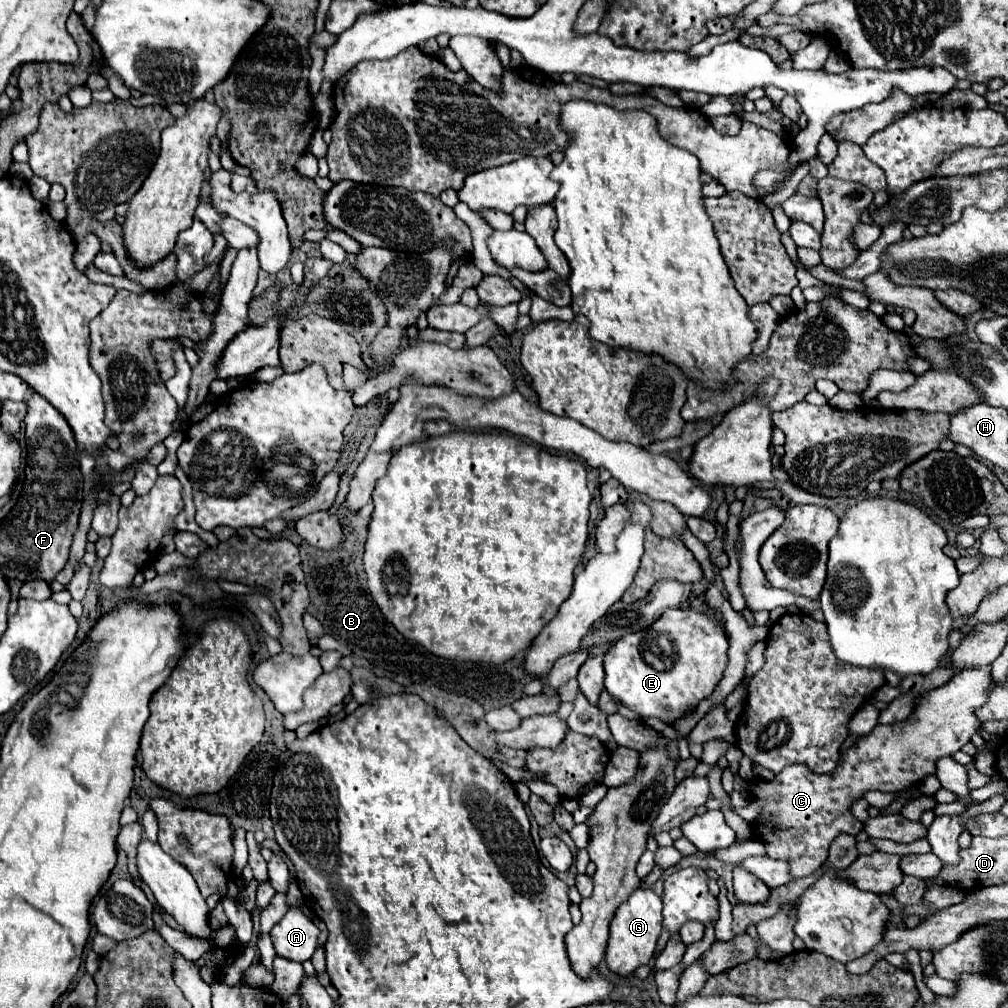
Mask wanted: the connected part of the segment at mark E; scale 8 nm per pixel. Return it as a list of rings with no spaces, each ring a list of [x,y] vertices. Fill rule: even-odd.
[[[675,607],[667,609],[651,627],[629,633],[623,639],[619,639],[605,655],[605,689],[619,699],[625,707],[635,711],[639,719],[661,719],[663,723],[675,723],[683,715],[691,711],[691,707],[697,707],[699,701],[707,699],[717,683],[723,677],[723,671],[727,669],[729,657],[727,657],[727,635],[723,635],[725,629],[715,619],[715,615],[695,611],[691,607]]]

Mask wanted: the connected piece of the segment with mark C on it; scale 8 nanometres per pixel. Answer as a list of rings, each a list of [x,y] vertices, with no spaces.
[[[989,667],[963,669],[951,677],[945,685],[937,687],[915,707],[915,715],[903,723],[877,725],[869,735],[859,737],[853,747],[843,755],[843,765],[827,775],[815,775],[807,767],[791,765],[785,767],[773,781],[755,781],[749,785],[751,797],[769,799],[779,797],[773,803],[767,803],[757,817],[759,835],[767,845],[767,855],[787,861],[791,881],[809,877],[825,861],[831,839],[839,831],[857,835],[863,831],[859,821],[849,813],[849,805],[859,799],[865,791],[885,791],[897,793],[905,787],[917,785],[925,775],[935,773],[935,761],[939,757],[955,755],[971,735],[979,731],[979,719],[975,709],[987,703],[993,689],[993,677]]]

